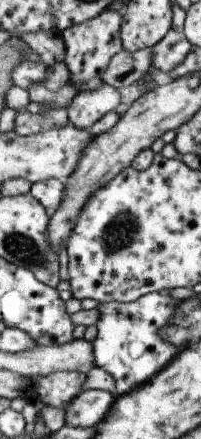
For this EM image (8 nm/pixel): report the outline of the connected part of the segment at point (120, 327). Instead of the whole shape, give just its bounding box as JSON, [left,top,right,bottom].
[91,290,183,395]

